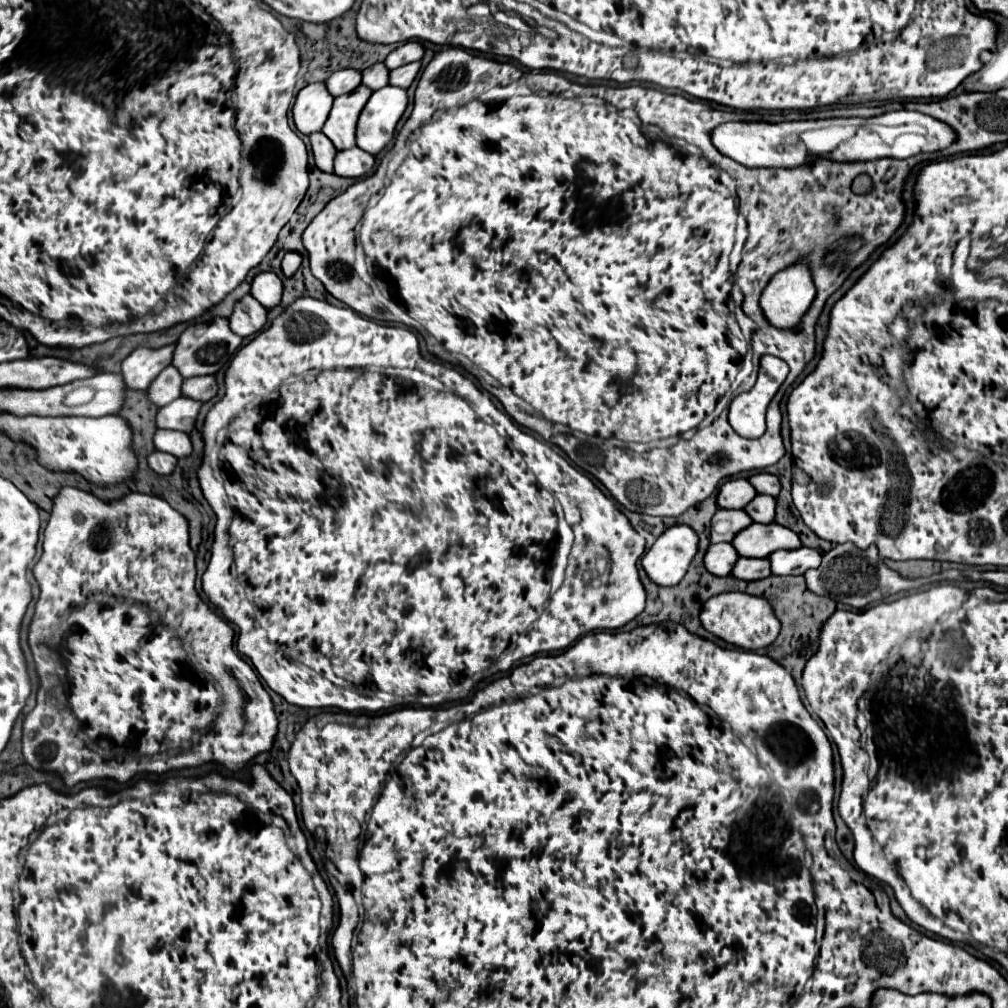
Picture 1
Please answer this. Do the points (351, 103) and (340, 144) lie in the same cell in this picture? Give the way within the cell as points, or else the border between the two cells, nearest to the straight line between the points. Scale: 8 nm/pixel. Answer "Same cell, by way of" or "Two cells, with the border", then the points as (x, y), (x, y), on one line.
Same cell, by way of (338, 141)

